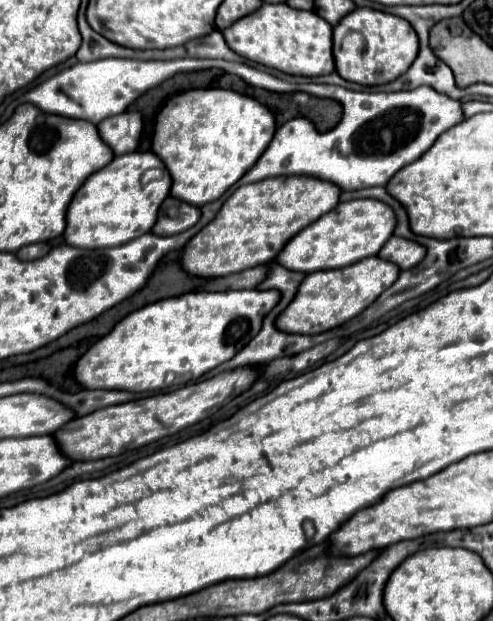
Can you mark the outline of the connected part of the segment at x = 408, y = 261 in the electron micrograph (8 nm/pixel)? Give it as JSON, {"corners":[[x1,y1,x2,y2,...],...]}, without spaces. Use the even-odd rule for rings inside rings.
{"corners":[[391,237,387,245,379,251,381,259,395,263,401,269,411,269,425,259,425,247,403,237]]}

